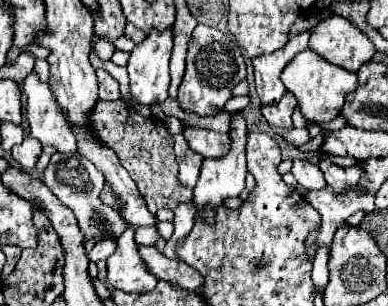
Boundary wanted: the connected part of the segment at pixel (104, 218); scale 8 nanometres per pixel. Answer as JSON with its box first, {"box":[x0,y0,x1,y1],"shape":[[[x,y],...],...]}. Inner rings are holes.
{"box":[43,151,127,241],"shape":[[[59,151],[53,153],[51,161],[43,173],[43,181],[61,199],[61,203],[67,205],[75,213],[79,227],[85,233],[85,241],[93,239],[93,237],[103,237],[109,233],[119,237],[121,231],[125,231],[127,223],[121,219],[121,215],[115,209],[101,205],[99,193],[105,185],[103,173],[97,171],[95,165],[91,161],[85,161],[85,157],[81,157],[79,153],[59,153]]]}

